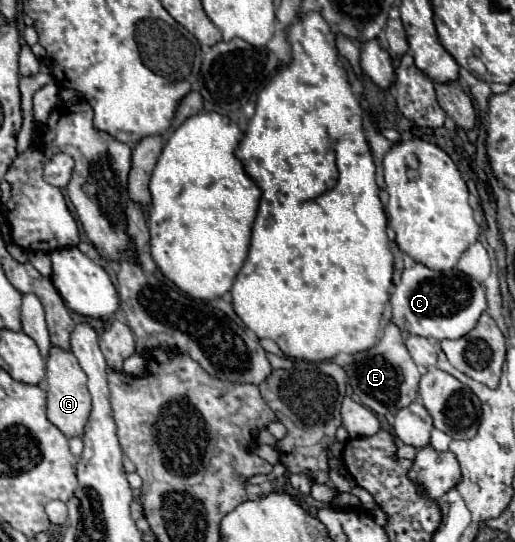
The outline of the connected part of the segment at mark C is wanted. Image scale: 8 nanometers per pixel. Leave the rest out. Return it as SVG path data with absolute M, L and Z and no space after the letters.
M416 263L410 269L404 269L400 285L394 289L392 297L392 321L412 335L442 339L460 339L466 335L486 309L486 295L482 285L462 275L458 269L450 271L432 271L426 265Z

